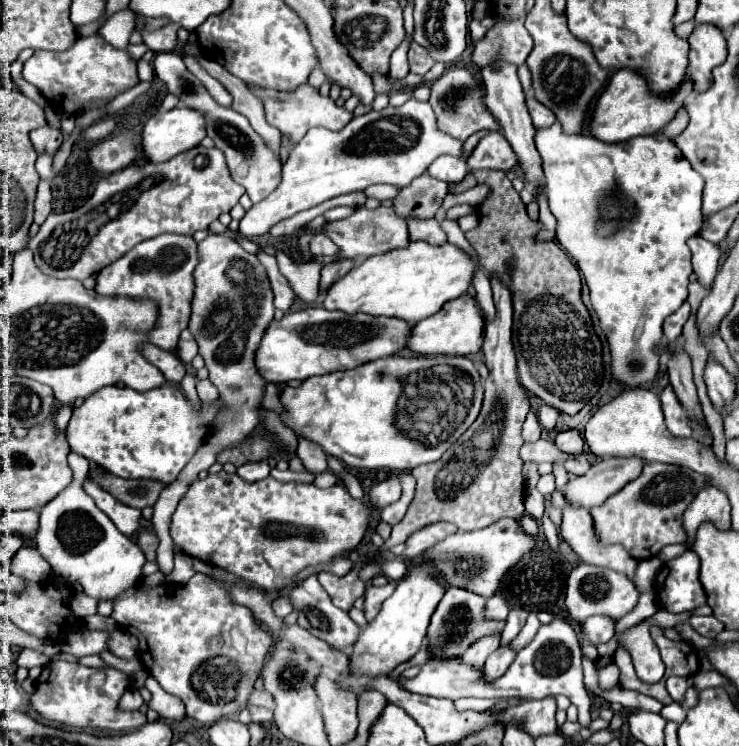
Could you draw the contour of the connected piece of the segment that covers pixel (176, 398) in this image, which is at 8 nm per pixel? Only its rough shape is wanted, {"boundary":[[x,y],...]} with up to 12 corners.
{"boundary":[[104,386],[70,450],[124,480],[172,484],[222,400]]}

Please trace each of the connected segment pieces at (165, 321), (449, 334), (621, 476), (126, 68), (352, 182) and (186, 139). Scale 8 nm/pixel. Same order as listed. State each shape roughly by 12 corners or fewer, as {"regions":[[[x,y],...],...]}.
{"regions":[[[192,236],[140,242],[96,276],[98,294],[150,298],[150,342],[174,350],[198,264]],[[470,294],[412,328],[414,354],[476,354],[484,312]],[[606,458],[562,492],[572,506],[600,506],[646,462]],[[98,34],[36,50],[22,76],[50,106],[100,108],[138,84],[128,52]],[[428,102],[312,128],[240,220],[258,238],[372,184],[398,190],[464,142]],[[176,106],[144,124],[142,146],[158,164],[206,138],[204,114]]]}

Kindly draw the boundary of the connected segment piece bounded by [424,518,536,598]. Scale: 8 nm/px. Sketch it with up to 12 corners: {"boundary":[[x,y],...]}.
{"boundary":[[518,520],[426,550],[448,586],[484,598],[536,546]]}

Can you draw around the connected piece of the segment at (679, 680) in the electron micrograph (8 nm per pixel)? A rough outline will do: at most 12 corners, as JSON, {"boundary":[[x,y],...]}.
{"boundary":[[670,676],[666,688],[674,702],[692,686],[692,676]]}

